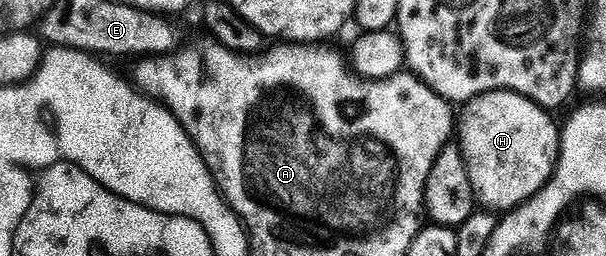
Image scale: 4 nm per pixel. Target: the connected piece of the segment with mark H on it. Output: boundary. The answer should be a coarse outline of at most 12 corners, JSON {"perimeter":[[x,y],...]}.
{"perimeter":[[528,97],[463,106],[458,143],[479,204],[511,211],[560,160],[553,114]]}

